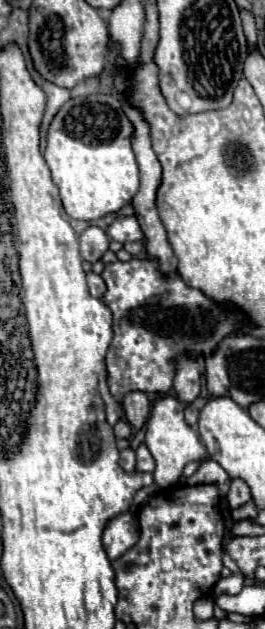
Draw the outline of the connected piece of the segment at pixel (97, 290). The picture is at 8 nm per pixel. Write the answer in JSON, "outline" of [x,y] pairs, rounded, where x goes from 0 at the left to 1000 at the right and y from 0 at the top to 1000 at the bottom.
{"outline":[[[336,432],[336,436],[328,436],[328,455],[336,455],[336,464],[343,464],[358,474],[381,474],[381,471],[396,467],[396,461],[404,461],[389,442],[381,442],[374,436],[358,436],[358,432]]]}

